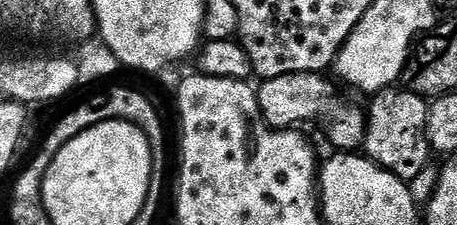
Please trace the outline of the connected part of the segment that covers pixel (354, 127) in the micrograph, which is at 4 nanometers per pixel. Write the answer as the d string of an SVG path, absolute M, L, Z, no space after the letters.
M290 74L266 79L262 83L263 87L260 85L257 90L263 119L268 126L285 130L298 127L298 122L315 122L318 118L324 118L327 121L327 134L331 137L336 151L358 151L367 135L364 107L354 106L353 103L339 98L338 92L335 91L336 83L328 78L323 74Z

